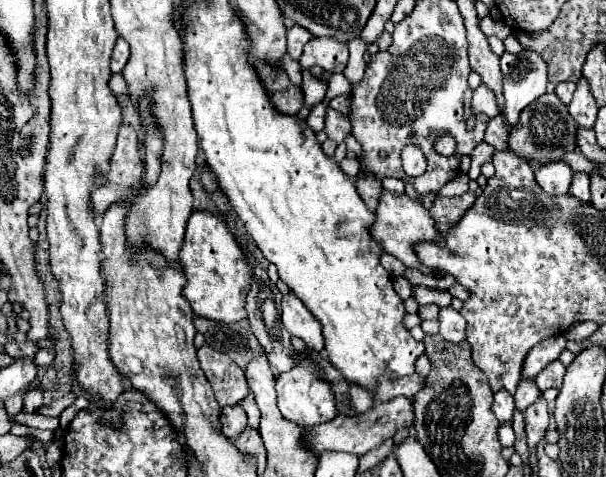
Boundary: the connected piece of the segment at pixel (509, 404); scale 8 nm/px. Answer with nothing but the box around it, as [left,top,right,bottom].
[493,390,515,422]

